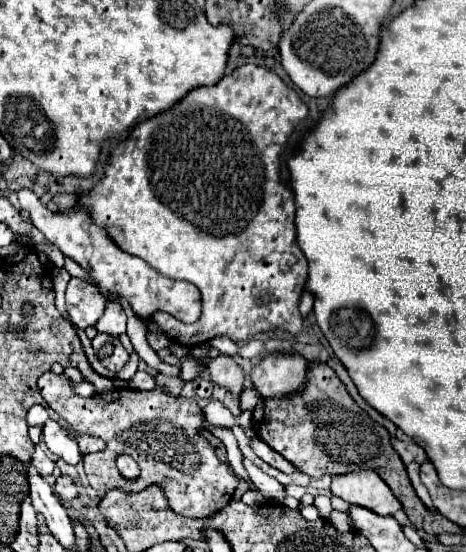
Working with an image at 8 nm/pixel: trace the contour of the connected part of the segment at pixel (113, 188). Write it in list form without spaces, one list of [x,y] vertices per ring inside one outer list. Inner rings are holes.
[[[252,63],[242,65],[242,67],[234,69],[230,75],[222,77],[216,85],[198,87],[196,91],[190,91],[170,111],[166,111],[162,115],[156,115],[156,119],[148,119],[148,121],[140,123],[130,133],[130,137],[112,151],[112,159],[110,159],[110,163],[106,167],[106,177],[100,183],[96,183],[92,187],[92,191],[84,193],[78,199],[78,203],[82,203],[84,207],[90,207],[90,213],[92,213],[94,221],[108,231],[108,235],[116,241],[116,245],[120,249],[124,249],[126,253],[138,255],[152,269],[156,269],[160,275],[166,275],[170,279],[180,279],[180,281],[194,283],[200,289],[200,293],[202,293],[202,317],[196,323],[186,325],[186,323],[174,319],[171,314],[166,312],[154,314],[154,323],[160,325],[164,329],[164,333],[170,339],[174,339],[176,343],[186,345],[186,347],[194,347],[194,345],[206,343],[206,341],[210,341],[210,339],[214,339],[218,335],[226,335],[236,343],[236,341],[246,341],[248,337],[254,337],[256,333],[272,331],[272,329],[282,329],[282,331],[288,331],[292,335],[300,335],[302,333],[302,317],[298,313],[298,301],[300,301],[302,289],[306,285],[308,263],[306,263],[306,257],[302,255],[302,251],[300,251],[300,247],[296,243],[294,191],[286,183],[282,183],[282,179],[280,179],[280,163],[282,163],[282,155],[286,151],[288,135],[292,135],[294,129],[306,117],[308,117],[306,103],[276,73],[272,73],[266,67],[252,65]]]

